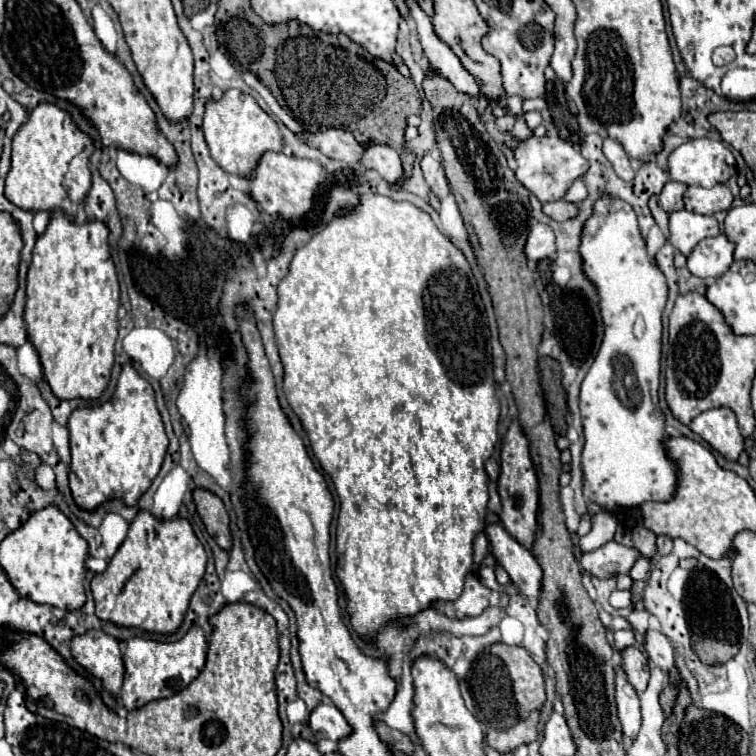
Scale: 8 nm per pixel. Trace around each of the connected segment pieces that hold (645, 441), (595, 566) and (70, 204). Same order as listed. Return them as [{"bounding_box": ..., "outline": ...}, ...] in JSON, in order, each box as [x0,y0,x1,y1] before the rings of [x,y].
[{"bounding_box":[579,193,677,511],"outline":[[[603,193],[593,203],[593,213],[583,225],[579,257],[583,275],[599,293],[601,319],[605,325],[603,343],[579,393],[579,409],[585,427],[583,491],[589,499],[611,511],[629,511],[641,501],[669,501],[677,485],[677,465],[667,457],[665,421],[655,405],[659,401],[662,313],[667,301],[665,275],[647,253],[635,211],[625,201],[611,197],[611,193]]]},{"bounding_box":[581,541,639,579],"outline":[[[609,541],[595,551],[583,553],[581,567],[593,577],[607,579],[619,573],[629,573],[637,555],[639,555],[637,549],[627,549],[615,541]]]},{"bounding_box":[5,103,93,219],"outline":[[[39,103],[13,137],[13,155],[11,169],[5,179],[5,197],[19,209],[31,209],[31,213],[51,213],[59,209],[75,219],[79,205],[85,203],[91,189],[91,153],[93,141],[77,129],[65,111],[49,103]]]}]

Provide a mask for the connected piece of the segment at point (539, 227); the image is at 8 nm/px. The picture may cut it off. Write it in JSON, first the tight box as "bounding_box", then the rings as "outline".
{"bounding_box":[525,223,555,261],"outline":[[[537,223],[531,227],[527,243],[525,243],[525,257],[529,261],[541,261],[555,253],[555,235],[549,225]]]}

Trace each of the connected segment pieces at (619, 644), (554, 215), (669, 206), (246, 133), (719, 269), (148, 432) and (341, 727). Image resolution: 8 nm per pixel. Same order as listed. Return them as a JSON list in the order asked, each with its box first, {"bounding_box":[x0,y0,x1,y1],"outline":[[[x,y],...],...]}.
[{"bounding_box":[613,631,637,651],"outline":[[[617,631],[613,635],[613,649],[621,651],[621,649],[627,649],[627,647],[633,647],[633,645],[637,645],[633,631]]]},{"bounding_box":[543,199,577,221],"outline":[[[563,199],[559,201],[549,201],[549,203],[543,203],[543,213],[555,221],[567,221],[571,217],[577,215],[577,205],[575,203],[567,203]]]},{"bounding_box":[659,181,687,213],"outline":[[[669,181],[669,183],[665,183],[665,187],[663,187],[663,191],[659,193],[659,207],[661,209],[665,209],[667,213],[673,213],[673,211],[679,211],[679,209],[683,209],[683,193],[685,193],[685,189],[687,189],[687,185],[683,185],[683,183],[673,183],[673,181]]]},{"bounding_box":[203,89,281,177],"outline":[[[227,89],[219,101],[207,101],[203,133],[211,149],[211,157],[221,165],[221,169],[243,177],[253,171],[257,159],[265,151],[281,151],[281,131],[275,119],[257,105],[253,95],[239,89]]]},{"bounding_box":[687,233,733,277],"outline":[[[721,233],[711,239],[703,239],[687,257],[687,269],[695,277],[721,277],[733,261],[733,243]]]},{"bounding_box":[69,365,169,511],"outline":[[[129,365],[123,367],[113,397],[97,409],[77,409],[69,417],[69,487],[75,503],[85,511],[95,511],[107,499],[121,499],[135,507],[139,497],[157,477],[169,439],[155,405],[153,387]]]},{"bounding_box":[309,703,351,741],"outline":[[[319,703],[309,715],[309,727],[315,739],[339,741],[351,733],[349,723],[333,703]]]}]

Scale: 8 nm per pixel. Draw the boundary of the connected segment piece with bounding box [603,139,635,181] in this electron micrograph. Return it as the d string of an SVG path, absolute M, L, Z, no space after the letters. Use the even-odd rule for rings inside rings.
M605 139L605 143L603 143L603 153L605 153L605 157L613 163L615 173L617 173L623 181L633 181L635 171L633 171L633 167L631 167L631 161L629 161L625 149L623 149L617 141Z

